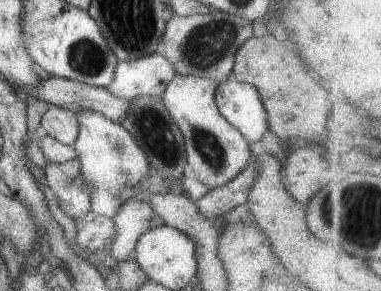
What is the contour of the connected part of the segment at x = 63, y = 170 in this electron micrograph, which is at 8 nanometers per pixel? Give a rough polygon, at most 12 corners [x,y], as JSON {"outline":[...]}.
{"outline":[[79,159],[48,162],[44,173],[73,221],[91,210]]}

